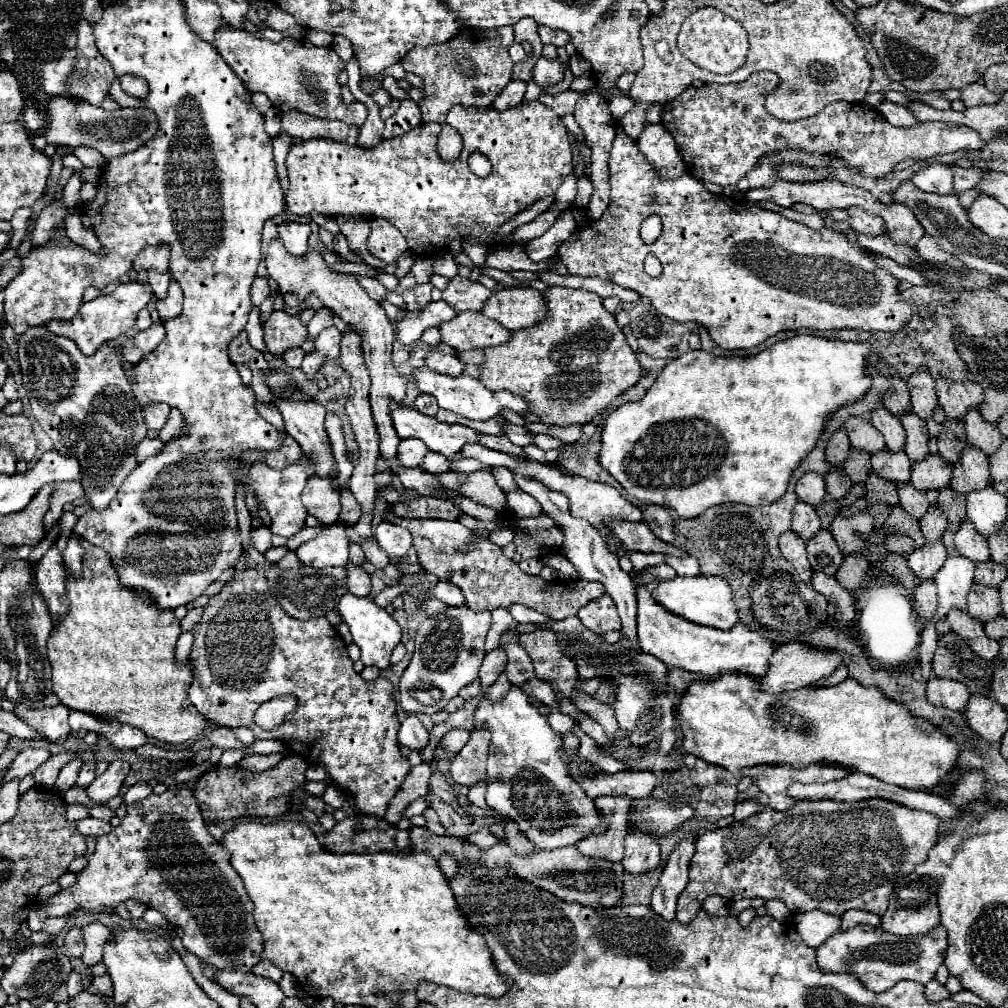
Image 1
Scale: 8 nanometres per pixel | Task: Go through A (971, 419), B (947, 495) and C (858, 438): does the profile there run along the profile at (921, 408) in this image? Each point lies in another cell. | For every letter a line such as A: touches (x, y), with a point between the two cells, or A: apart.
A: apart
B: apart
C: apart

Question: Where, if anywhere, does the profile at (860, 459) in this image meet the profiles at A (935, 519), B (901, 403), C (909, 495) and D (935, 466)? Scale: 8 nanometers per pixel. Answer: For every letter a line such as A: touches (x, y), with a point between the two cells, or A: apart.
A: apart
B: apart
C: apart
D: apart

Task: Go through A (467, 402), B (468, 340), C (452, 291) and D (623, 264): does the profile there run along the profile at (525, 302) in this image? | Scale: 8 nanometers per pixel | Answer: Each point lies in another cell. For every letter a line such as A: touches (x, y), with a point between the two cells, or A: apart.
A: apart
B: touches (496, 321)
C: touches (486, 301)
D: apart

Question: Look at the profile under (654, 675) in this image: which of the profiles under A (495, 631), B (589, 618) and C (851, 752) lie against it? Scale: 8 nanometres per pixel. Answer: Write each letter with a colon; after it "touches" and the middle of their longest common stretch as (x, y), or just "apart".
A: touches (522, 623)
B: touches (586, 627)
C: touches (675, 707)

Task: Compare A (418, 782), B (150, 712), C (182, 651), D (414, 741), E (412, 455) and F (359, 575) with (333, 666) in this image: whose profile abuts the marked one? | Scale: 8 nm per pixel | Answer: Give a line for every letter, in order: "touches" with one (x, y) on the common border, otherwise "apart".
A: touches (396, 793)
B: touches (188, 695)
C: touches (192, 644)
D: touches (397, 735)
E: apart
F: apart

